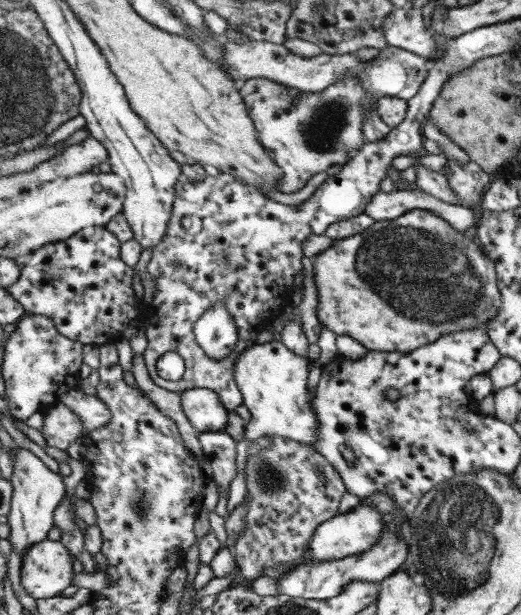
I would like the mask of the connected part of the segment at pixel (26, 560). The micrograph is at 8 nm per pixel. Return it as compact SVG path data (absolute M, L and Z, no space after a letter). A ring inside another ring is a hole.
M45 540L23 555L20 582L37 599L59 597L73 583L73 557L64 543Z

